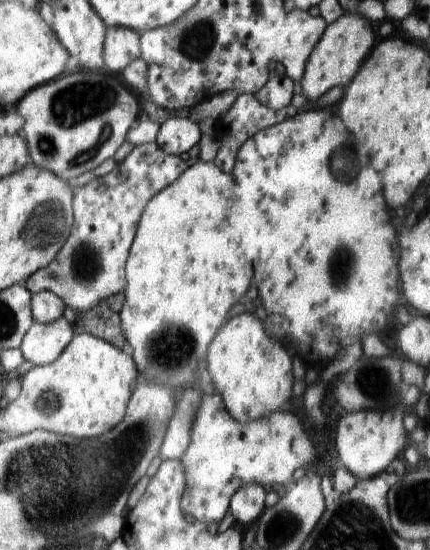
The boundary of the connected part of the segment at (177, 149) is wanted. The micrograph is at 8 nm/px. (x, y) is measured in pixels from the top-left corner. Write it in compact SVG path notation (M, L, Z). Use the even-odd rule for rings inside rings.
M180 113L160 125L155 142L166 153L179 156L199 143L203 129L200 123Z

